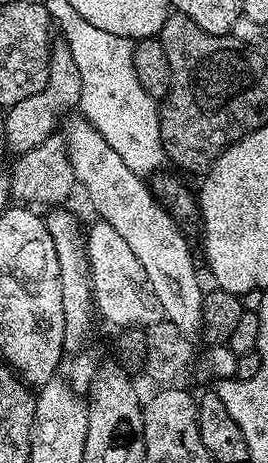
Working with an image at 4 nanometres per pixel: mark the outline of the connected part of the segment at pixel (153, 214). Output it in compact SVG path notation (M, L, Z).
M83 115L69 116L67 121L68 126L62 129L64 144L68 147L79 188L84 188L89 203L96 208L95 216L110 223L110 227L126 239L138 263L142 263L142 271L146 271L146 279L150 279L150 287L154 295L158 295L158 303L162 303L164 320L174 323L183 333L195 334L198 329L196 265L192 262L192 249L183 231L176 226L179 225L177 218L157 200L149 182L122 163L114 147L98 135Z

